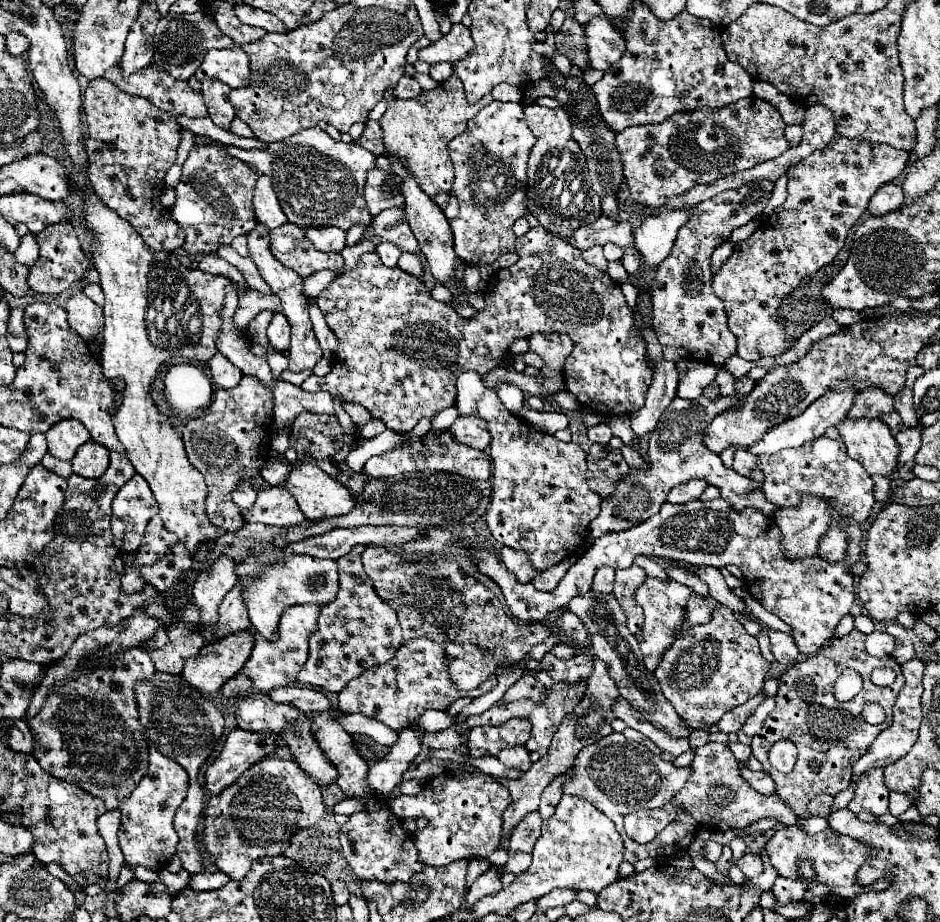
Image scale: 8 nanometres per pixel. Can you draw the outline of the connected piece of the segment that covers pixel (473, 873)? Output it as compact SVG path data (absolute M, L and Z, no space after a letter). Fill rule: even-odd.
M476 858L476 860L470 860L470 866L468 866L468 876L466 876L466 886L472 886L474 880L484 874L486 870L490 868L490 862L486 858Z

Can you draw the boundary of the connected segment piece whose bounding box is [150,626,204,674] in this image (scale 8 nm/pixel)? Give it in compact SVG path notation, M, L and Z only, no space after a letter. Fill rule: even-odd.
M170 626L170 646L166 650L154 650L150 656L158 672L180 674L186 658L198 654L202 646L200 626Z

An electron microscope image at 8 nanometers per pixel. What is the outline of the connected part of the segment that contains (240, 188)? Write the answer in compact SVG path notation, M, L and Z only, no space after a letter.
M220 142L198 144L190 150L188 160L182 166L182 180L174 188L176 202L170 208L172 218L186 232L184 250L190 254L212 254L222 244L230 244L240 234L250 234L258 224L252 196L256 188L258 172L246 162L230 156Z

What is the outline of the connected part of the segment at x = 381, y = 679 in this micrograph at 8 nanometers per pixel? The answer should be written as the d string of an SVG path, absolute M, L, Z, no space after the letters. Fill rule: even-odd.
M416 638L414 642L402 644L390 662L364 670L358 678L350 680L350 684L340 692L338 710L344 710L346 714L352 714L352 712L370 714L372 718L378 718L386 726L400 732L406 726L410 726L416 718L420 718L424 710L428 708L446 710L458 698L482 696L490 692L496 684L498 684L498 678L490 676L484 684L480 684L476 690L468 694L454 690L454 684L450 682L450 676L446 670L446 658L442 658L442 648L430 640Z

